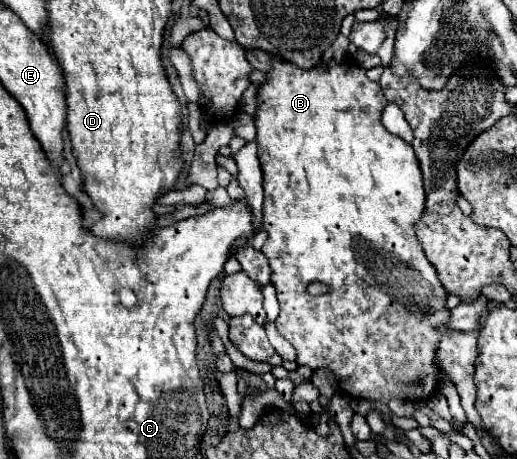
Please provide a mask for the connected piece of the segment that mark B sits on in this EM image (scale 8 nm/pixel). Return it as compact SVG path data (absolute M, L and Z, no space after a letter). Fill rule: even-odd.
M275 60L273 70L267 74L267 82L261 84L257 96L257 112L255 112L255 126L257 126L257 146L259 146L259 160L263 168L263 188L265 188L265 202L263 202L263 228L267 230L269 238L261 248L263 254L269 258L271 264L271 284L277 290L277 300L281 304L281 314L277 316L277 330L279 334L291 342L297 350L297 364L309 366L315 370L329 370L337 378L341 392L347 392L353 398L363 398L369 402L389 404L391 400L403 402L417 402L427 400L439 386L439 366L435 364L435 356L439 350L439 340L443 334L453 332L447 328L451 320L451 310L445 306L449 292L437 278L437 270L427 260L419 238L415 234L415 222L421 220L425 210L425 188L423 188L423 174L411 144L401 140L399 136L387 132L381 124L381 114L387 100L381 94L379 82L373 82L365 76L365 68L359 66L355 60L349 62L329 62L327 70L301 70L285 60ZM311 282L327 284L327 292L319 296L311 296L307 286Z

